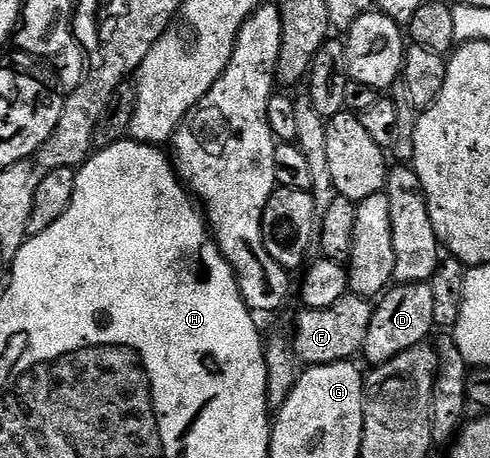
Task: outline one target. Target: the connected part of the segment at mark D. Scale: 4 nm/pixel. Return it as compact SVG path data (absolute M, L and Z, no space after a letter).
M430 282L389 286L388 290L379 296L372 312L370 329L366 333L362 348L363 358L368 358L372 365L390 361L398 357L398 353L406 353L406 349L414 349L414 345L425 342L435 327L434 293L430 293Z

